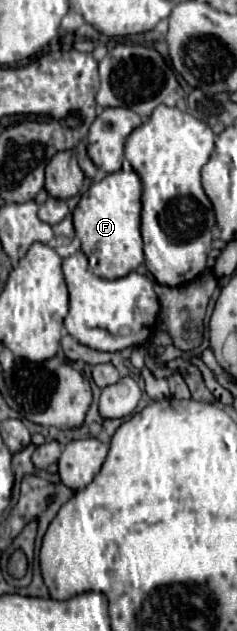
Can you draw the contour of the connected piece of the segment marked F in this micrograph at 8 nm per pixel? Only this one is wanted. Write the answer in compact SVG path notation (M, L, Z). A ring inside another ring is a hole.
M123 160L122 169L107 174L101 182L93 182L81 196L73 210L75 234L81 240L81 250L89 258L91 270L105 278L123 278L143 264L143 240L141 240L141 180L131 164Z

